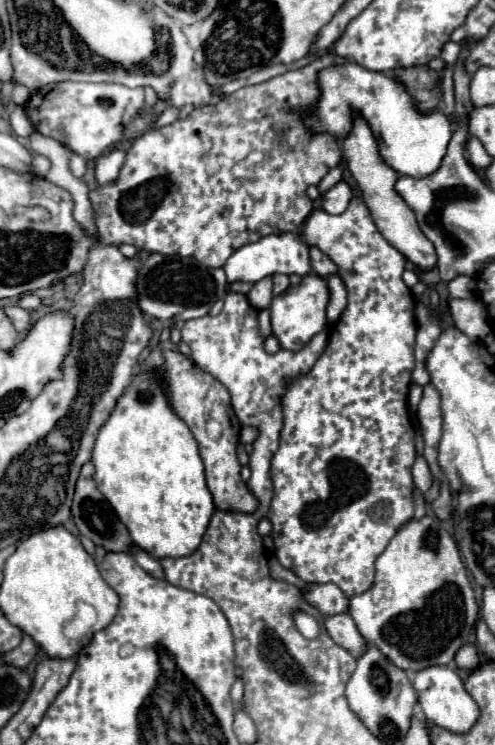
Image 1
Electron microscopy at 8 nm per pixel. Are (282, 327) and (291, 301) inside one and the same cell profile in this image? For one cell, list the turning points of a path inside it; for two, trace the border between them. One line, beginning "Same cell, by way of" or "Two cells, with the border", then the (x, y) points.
Same cell, by way of (297, 308)

